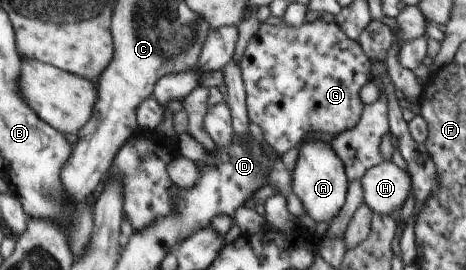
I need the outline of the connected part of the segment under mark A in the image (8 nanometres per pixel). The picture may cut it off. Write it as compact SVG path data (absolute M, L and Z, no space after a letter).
M318 139L304 140L299 145L297 159L291 175L291 193L301 201L304 211L314 221L330 221L342 211L346 193L346 176L343 163L334 153L331 145Z

